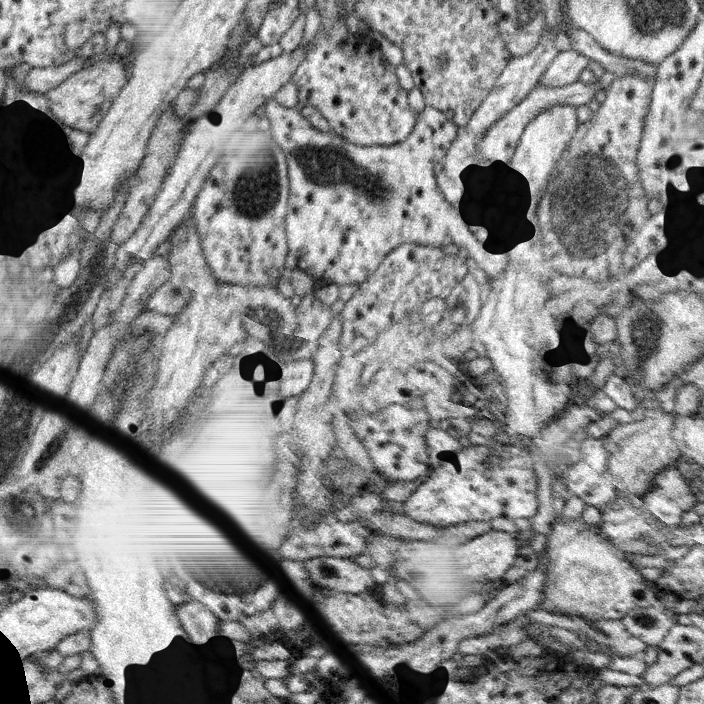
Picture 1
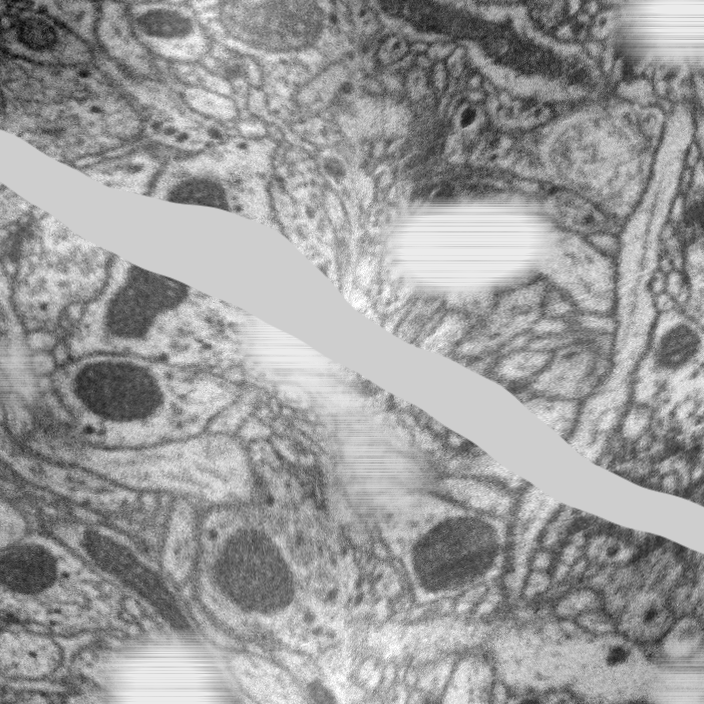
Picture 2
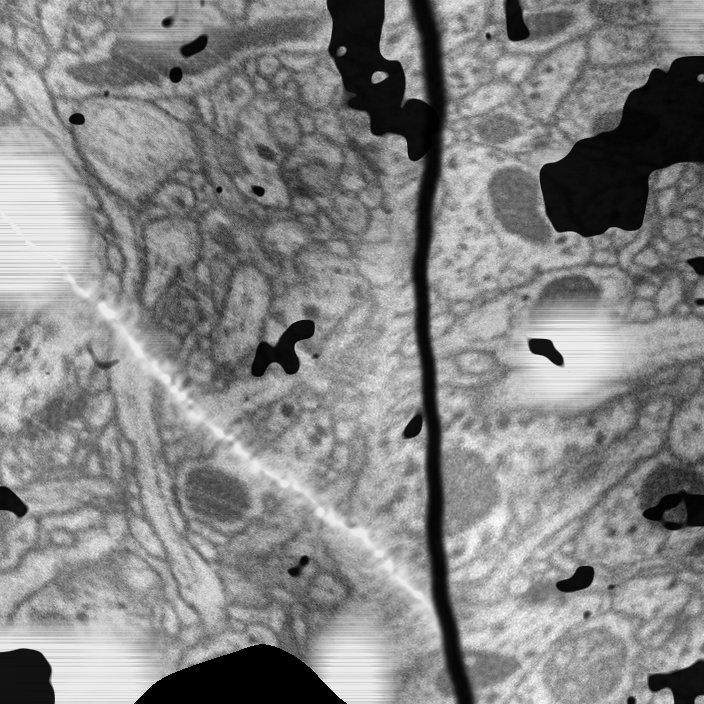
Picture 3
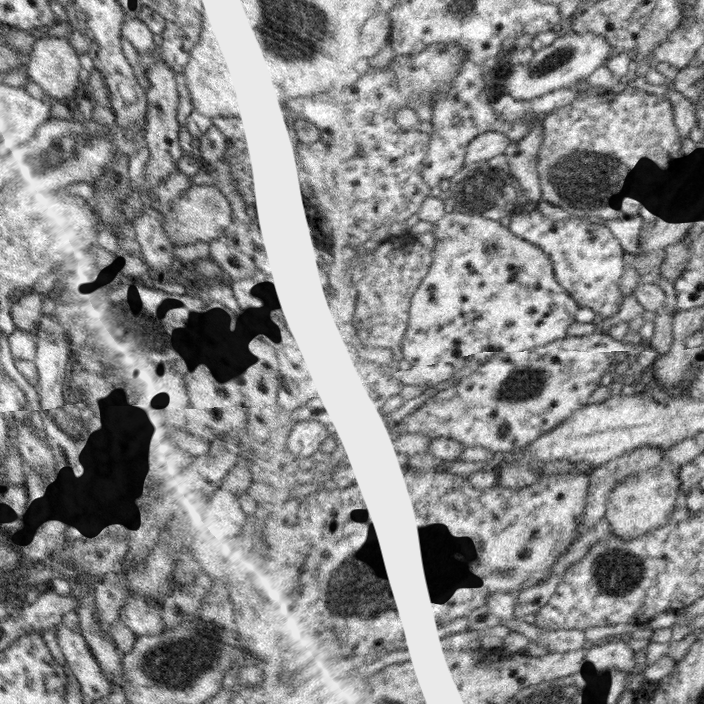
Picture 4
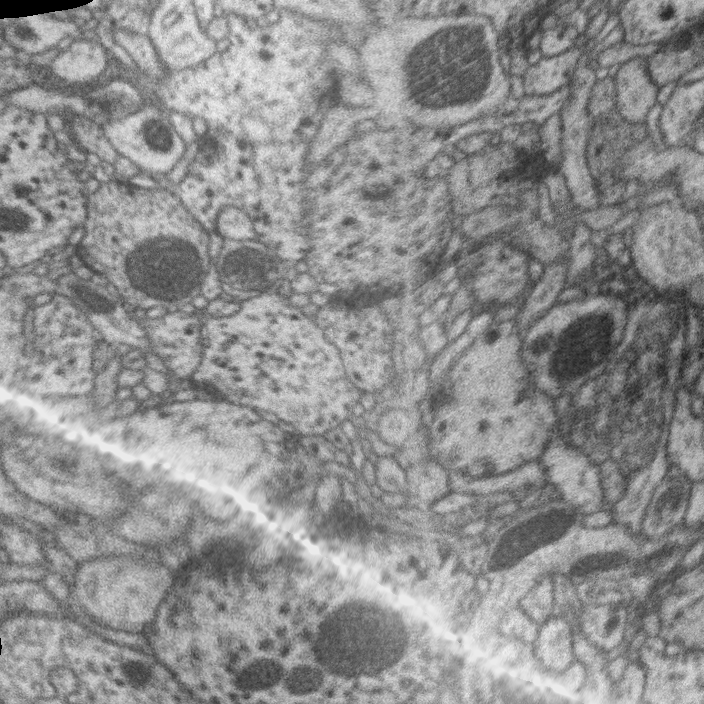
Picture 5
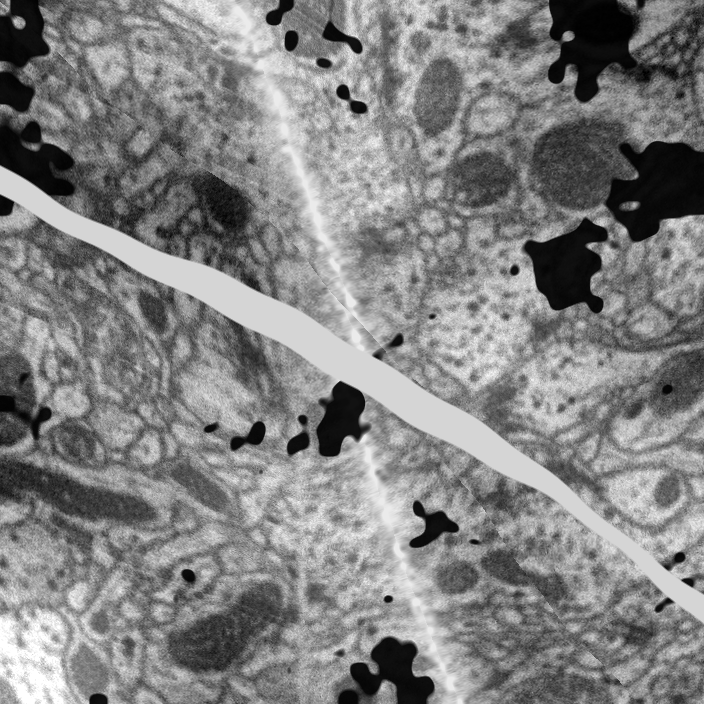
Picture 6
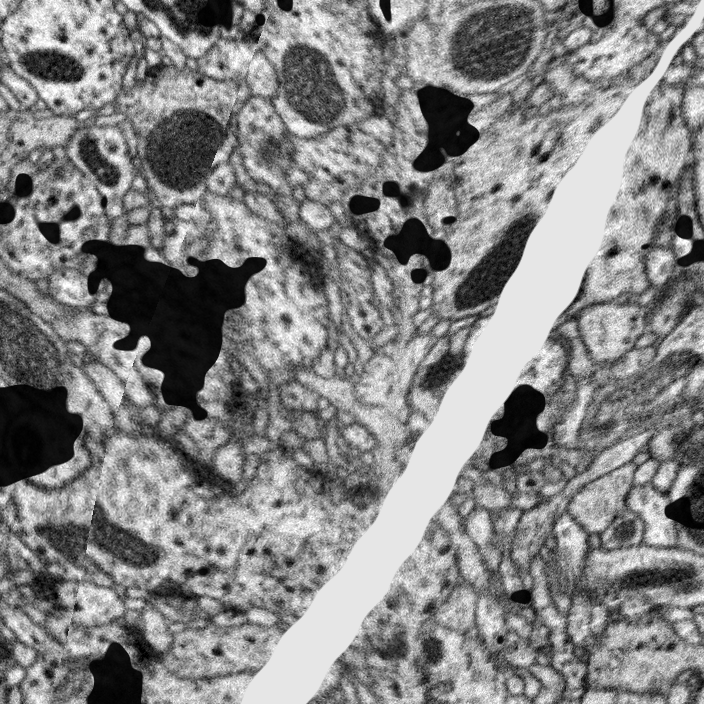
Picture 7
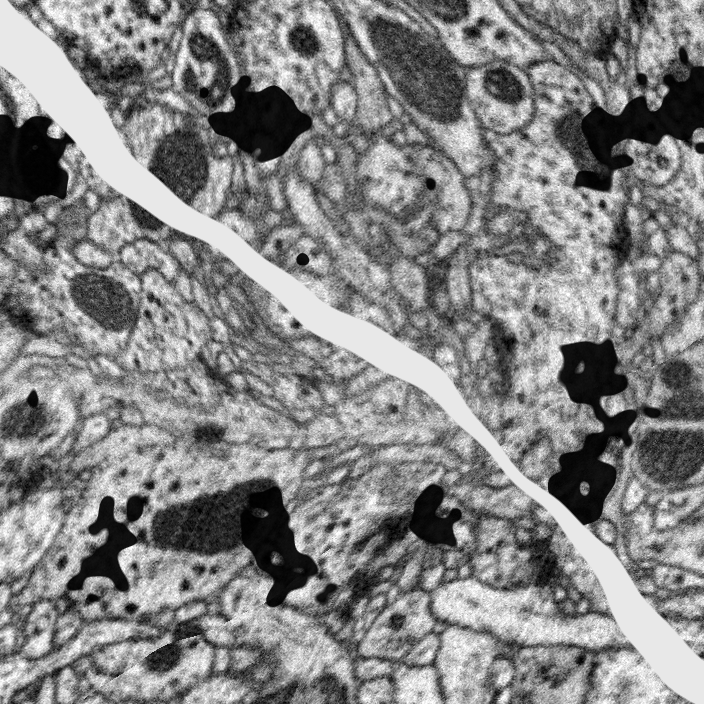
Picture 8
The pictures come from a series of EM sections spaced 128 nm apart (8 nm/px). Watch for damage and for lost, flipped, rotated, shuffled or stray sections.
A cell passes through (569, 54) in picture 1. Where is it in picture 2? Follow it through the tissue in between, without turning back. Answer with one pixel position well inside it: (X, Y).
(114, 31)

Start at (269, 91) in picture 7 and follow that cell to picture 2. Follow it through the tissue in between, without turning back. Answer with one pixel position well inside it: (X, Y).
(202, 100)

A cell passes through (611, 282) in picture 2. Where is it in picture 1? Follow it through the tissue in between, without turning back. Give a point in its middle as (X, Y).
(487, 559)

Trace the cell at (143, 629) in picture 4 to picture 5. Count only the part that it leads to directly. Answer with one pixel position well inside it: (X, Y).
(557, 647)

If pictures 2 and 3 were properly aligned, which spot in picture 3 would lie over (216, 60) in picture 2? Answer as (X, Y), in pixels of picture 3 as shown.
(472, 66)

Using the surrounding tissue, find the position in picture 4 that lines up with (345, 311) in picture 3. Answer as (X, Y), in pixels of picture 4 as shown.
(261, 396)

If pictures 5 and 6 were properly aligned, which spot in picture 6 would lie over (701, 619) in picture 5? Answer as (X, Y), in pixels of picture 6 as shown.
(20, 571)

